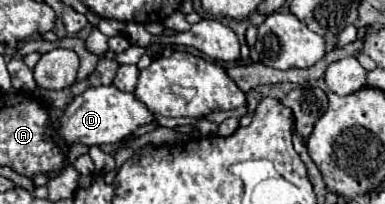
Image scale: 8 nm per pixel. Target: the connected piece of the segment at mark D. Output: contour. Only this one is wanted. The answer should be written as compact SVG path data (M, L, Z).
M97 86L87 88L83 94L75 96L75 100L65 108L61 116L61 138L67 144L87 144L87 146L101 146L101 144L117 144L123 138L131 136L135 128L153 122L153 112L147 110L143 102L135 98L131 92L123 92L115 86Z

